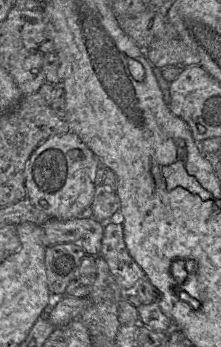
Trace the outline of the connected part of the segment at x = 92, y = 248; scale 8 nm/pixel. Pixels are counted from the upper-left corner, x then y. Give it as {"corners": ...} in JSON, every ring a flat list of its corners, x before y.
{"corners":[[92,216,59,221,50,219,44,223,45,246,60,243,75,243,88,255,99,256,102,249,104,225]]}

